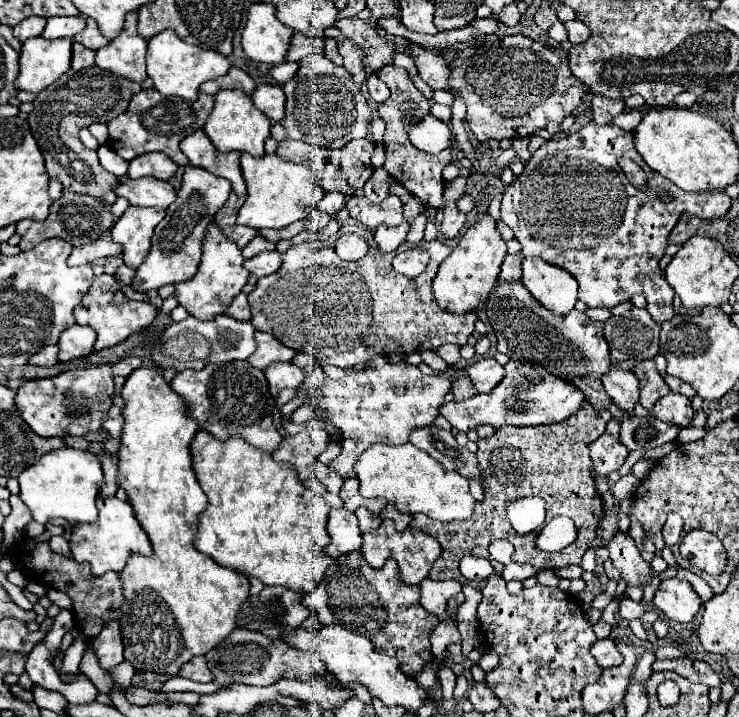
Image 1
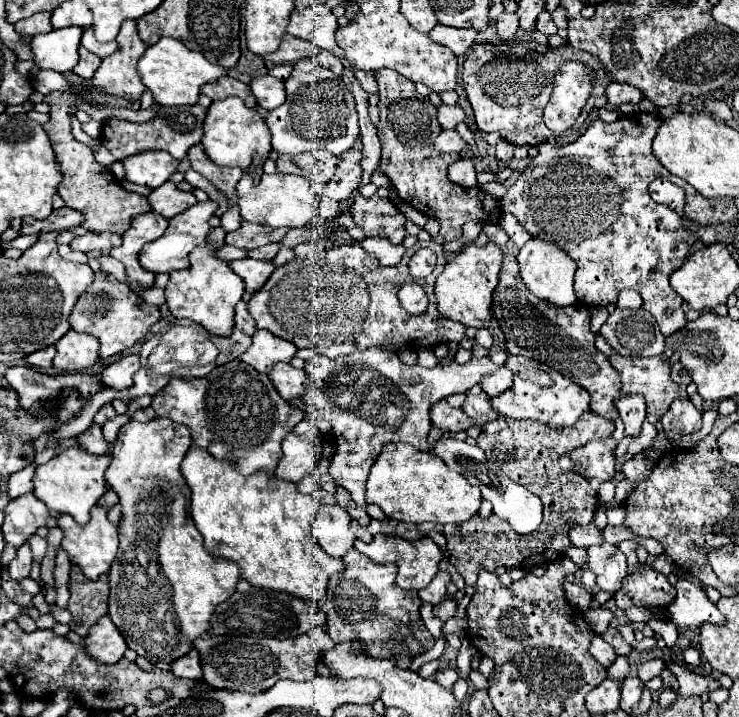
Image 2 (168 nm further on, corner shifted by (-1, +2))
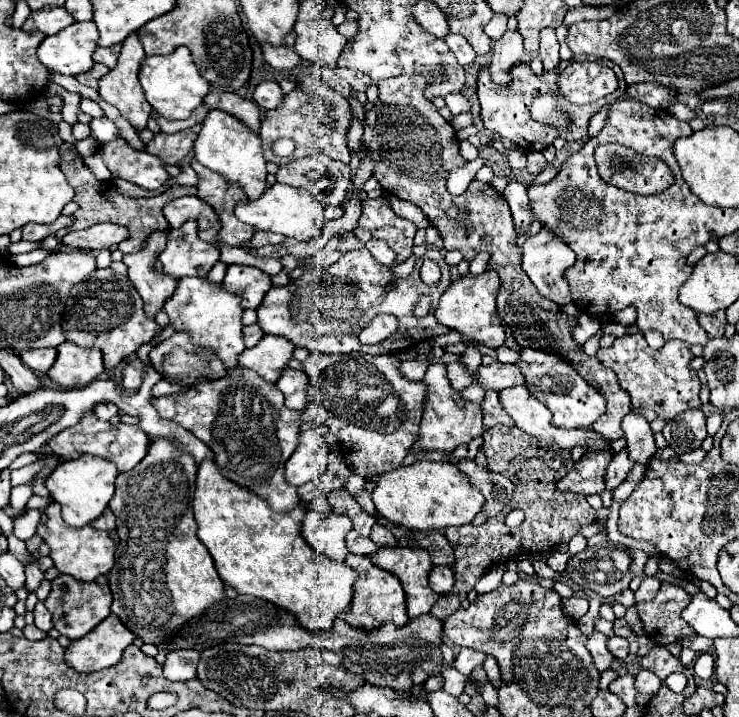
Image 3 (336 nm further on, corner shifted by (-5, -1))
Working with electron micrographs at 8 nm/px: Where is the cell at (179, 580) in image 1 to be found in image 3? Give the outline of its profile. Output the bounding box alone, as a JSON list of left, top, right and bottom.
[109,439,223,649]

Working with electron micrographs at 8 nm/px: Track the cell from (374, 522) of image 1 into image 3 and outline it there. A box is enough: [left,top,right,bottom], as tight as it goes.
[345,531,379,557]

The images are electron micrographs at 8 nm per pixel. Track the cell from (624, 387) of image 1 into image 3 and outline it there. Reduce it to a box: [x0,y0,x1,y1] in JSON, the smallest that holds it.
[621,413,657,465]

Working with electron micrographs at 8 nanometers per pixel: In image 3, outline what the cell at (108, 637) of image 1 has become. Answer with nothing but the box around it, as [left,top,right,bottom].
[65,615,135,673]

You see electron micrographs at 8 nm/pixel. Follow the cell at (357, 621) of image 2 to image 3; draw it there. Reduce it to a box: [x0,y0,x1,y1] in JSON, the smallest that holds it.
[341,555,409,631]

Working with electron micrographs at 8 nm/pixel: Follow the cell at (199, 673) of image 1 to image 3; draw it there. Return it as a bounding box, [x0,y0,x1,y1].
[163,651,199,681]

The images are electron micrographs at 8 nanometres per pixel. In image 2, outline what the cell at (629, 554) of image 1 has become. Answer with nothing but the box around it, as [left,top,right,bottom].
[623,564,675,610]

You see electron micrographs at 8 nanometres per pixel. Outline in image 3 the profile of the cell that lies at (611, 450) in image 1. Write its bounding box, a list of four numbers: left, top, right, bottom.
[557,451,611,495]

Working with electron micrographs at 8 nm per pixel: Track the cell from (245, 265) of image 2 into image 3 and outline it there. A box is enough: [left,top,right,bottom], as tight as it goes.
[223,265,271,309]

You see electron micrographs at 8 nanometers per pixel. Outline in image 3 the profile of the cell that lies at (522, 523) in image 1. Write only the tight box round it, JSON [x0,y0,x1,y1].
[457,459,515,517]

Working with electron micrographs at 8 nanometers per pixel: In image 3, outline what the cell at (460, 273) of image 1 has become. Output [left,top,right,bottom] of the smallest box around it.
[435,271,505,349]

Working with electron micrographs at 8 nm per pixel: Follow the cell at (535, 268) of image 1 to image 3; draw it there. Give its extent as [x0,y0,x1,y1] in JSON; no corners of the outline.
[521,227,575,305]

